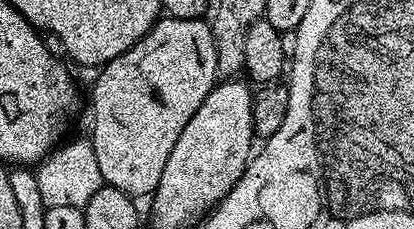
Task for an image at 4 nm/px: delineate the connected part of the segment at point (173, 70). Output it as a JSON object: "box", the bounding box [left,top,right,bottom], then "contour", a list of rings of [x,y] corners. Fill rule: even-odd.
{"box":[92,18,219,197],"contour":[[[202,18],[196,20],[159,19],[157,24],[151,26],[150,33],[144,38],[140,38],[140,42],[136,42],[136,46],[132,46],[127,52],[116,58],[112,58],[107,64],[101,65],[99,72],[102,73],[94,80],[94,136],[92,135],[92,143],[96,150],[96,162],[100,162],[100,174],[109,187],[120,190],[128,197],[149,197],[160,182],[160,174],[164,174],[164,165],[168,163],[168,154],[172,154],[172,146],[176,146],[176,138],[180,138],[184,126],[188,126],[192,114],[196,114],[196,110],[200,110],[200,102],[204,102],[204,98],[208,98],[208,94],[219,79],[218,67],[216,66],[216,42],[210,25]]]}

